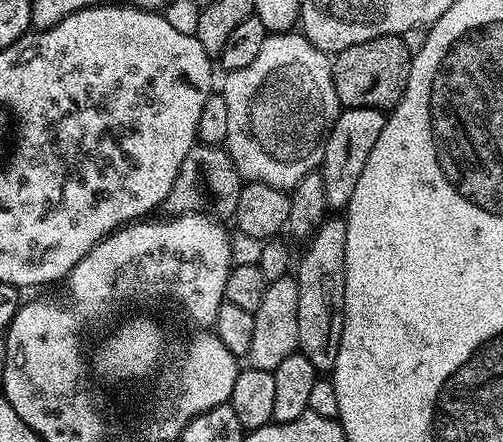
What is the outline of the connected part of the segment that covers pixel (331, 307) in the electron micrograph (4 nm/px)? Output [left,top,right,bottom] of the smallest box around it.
[296,218,346,373]

